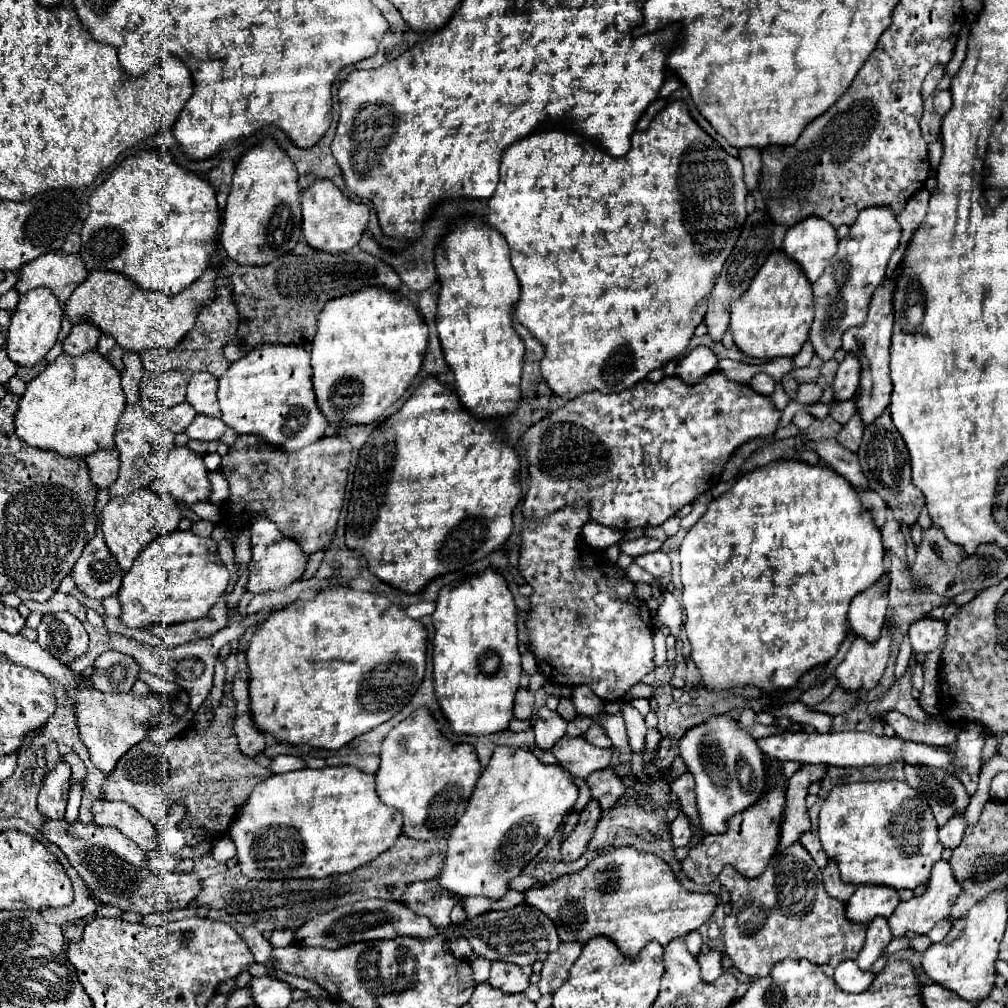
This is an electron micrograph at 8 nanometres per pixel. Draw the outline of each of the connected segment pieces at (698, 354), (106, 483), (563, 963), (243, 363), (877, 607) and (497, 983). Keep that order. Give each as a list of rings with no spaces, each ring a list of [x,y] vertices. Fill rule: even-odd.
[[[698,346],[678,362],[676,376],[682,378],[686,384],[698,384],[704,376],[708,376],[716,368],[716,364],[718,364],[716,354],[706,346]]]
[[[112,448],[112,452],[94,452],[94,456],[88,456],[86,460],[90,470],[90,480],[98,490],[110,488],[118,478],[118,452]]]
[[[562,942],[560,948],[556,952],[552,952],[552,956],[548,956],[548,960],[544,962],[544,968],[540,972],[540,982],[538,982],[542,996],[554,994],[568,980],[568,972],[580,954],[582,954],[582,944],[576,944],[576,942],[564,944]]]
[[[264,344],[256,346],[238,362],[232,362],[230,368],[222,374],[218,382],[218,402],[222,410],[222,420],[236,430],[238,434],[254,434],[264,440],[264,444],[296,452],[324,436],[328,428],[324,416],[316,408],[316,398],[312,396],[312,368],[310,368],[310,352],[300,346],[284,346],[284,344]]]
[[[884,574],[872,588],[856,596],[848,610],[848,622],[856,636],[868,640],[870,644],[880,638],[886,606],[888,606],[888,574]]]
[[[492,962],[490,970],[490,984],[506,994],[524,992],[530,986],[530,966],[516,966],[512,962]]]

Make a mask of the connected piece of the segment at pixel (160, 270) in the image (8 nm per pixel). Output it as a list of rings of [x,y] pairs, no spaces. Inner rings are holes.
[[[150,150],[150,152],[140,152],[138,156],[130,156],[126,158],[110,176],[106,182],[102,182],[96,192],[90,196],[88,200],[88,206],[90,206],[90,214],[88,218],[84,220],[84,226],[82,226],[82,232],[80,232],[80,238],[82,238],[82,248],[80,248],[80,258],[86,266],[86,270],[112,270],[112,272],[120,272],[124,276],[128,276],[138,288],[142,290],[158,290],[158,292],[164,292],[164,294],[176,294],[176,292],[182,292],[184,288],[188,288],[194,280],[198,280],[198,276],[208,268],[208,258],[212,254],[212,248],[214,248],[214,242],[216,242],[216,228],[220,224],[220,212],[218,212],[218,204],[216,204],[216,190],[202,178],[198,178],[196,174],[192,172],[186,172],[182,166],[176,166],[176,164],[170,164],[166,162],[166,158],[156,152],[156,150]]]

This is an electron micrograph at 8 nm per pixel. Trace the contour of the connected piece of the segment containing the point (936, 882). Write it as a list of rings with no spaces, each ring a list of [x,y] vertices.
[[[946,860],[936,862],[934,870],[932,870],[930,886],[926,888],[926,892],[922,896],[914,896],[912,900],[900,902],[894,916],[888,918],[888,926],[894,934],[894,938],[902,938],[902,936],[906,936],[906,932],[914,932],[916,936],[928,934],[936,922],[948,918],[948,912],[950,912],[952,904],[958,900],[958,896],[960,896],[960,884],[956,884],[950,864]]]

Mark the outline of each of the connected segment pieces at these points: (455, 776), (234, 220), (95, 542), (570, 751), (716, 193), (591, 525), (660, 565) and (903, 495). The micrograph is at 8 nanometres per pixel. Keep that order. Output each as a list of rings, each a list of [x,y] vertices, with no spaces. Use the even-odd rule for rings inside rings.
[[[420,708],[392,728],[382,742],[376,792],[386,806],[402,812],[402,832],[406,836],[414,840],[446,838],[464,814],[476,780],[480,778],[480,770],[474,746],[446,740],[432,714],[426,708]]]
[[[264,140],[258,146],[250,148],[238,162],[232,190],[228,194],[224,224],[220,234],[220,244],[230,260],[244,266],[264,266],[276,260],[278,256],[290,252],[302,240],[300,232],[300,188],[296,180],[296,168],[292,168],[292,160],[284,156],[284,150],[274,140]]]
[[[98,528],[96,536],[84,546],[82,556],[72,568],[72,580],[76,582],[76,588],[88,598],[104,600],[118,592],[122,574],[124,572],[116,564],[116,558],[106,550],[104,536]]]
[[[564,738],[552,748],[552,754],[574,778],[588,778],[596,770],[604,770],[612,760],[612,748],[598,748],[584,738]]]
[[[676,100],[668,104],[650,124],[644,132],[632,134],[632,148],[628,154],[616,158],[588,140],[582,142],[580,148],[580,134],[576,132],[562,132],[562,130],[550,130],[550,132],[538,132],[528,138],[516,140],[510,144],[502,154],[500,164],[500,182],[494,192],[494,196],[488,200],[488,226],[496,228],[510,246],[512,266],[516,270],[516,276],[522,284],[522,296],[514,306],[516,318],[540,340],[546,354],[540,360],[540,370],[544,380],[548,382],[550,390],[566,400],[574,400],[576,396],[584,392],[622,392],[632,388],[636,382],[644,380],[648,372],[658,370],[666,366],[668,362],[676,360],[684,354],[696,326],[704,320],[706,314],[706,300],[712,292],[712,286],[716,278],[722,272],[724,260],[730,256],[736,238],[740,236],[740,228],[746,220],[746,184],[742,174],[742,162],[734,156],[730,156],[726,150],[722,150],[690,116],[686,104],[682,100]],[[694,236],[710,236],[710,246],[702,246],[694,240]]]
[[[588,522],[584,526],[584,542],[596,550],[604,550],[612,544],[618,544],[624,538],[622,530],[610,528],[610,526],[602,526],[598,522]]]
[[[658,550],[658,552],[650,552],[650,554],[640,554],[634,558],[634,562],[638,566],[642,566],[644,570],[648,570],[650,574],[654,574],[658,580],[664,580],[664,576],[672,570],[670,558],[666,552]]]
[[[888,410],[880,416],[880,420],[876,420],[876,424],[872,424],[864,430],[864,438],[862,438],[862,444],[858,450],[858,460],[860,460],[862,472],[864,472],[870,488],[882,496],[886,506],[892,510],[894,520],[900,526],[912,528],[918,520],[920,508],[924,506],[924,496],[912,484],[910,456],[908,456],[908,450],[906,450],[902,436],[896,432],[896,428],[892,424]]]

